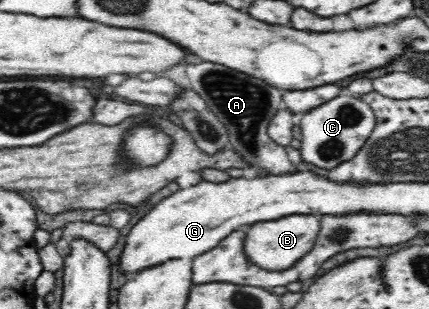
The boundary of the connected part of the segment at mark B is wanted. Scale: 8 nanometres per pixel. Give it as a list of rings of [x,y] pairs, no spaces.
[[[293,215],[293,217],[281,217],[277,221],[255,223],[246,228],[245,253],[251,261],[255,261],[263,269],[277,272],[289,270],[295,261],[299,261],[305,253],[311,251],[319,235],[319,227],[321,221],[317,215]]]

